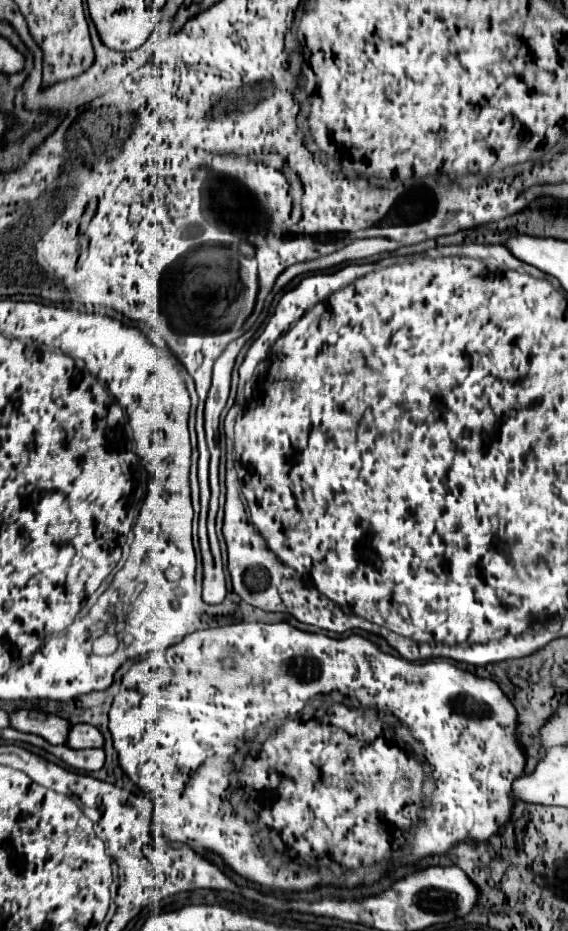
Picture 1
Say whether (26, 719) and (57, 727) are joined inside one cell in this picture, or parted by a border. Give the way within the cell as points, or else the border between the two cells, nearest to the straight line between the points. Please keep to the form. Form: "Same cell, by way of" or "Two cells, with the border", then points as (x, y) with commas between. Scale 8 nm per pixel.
Same cell, by way of (42, 727)

